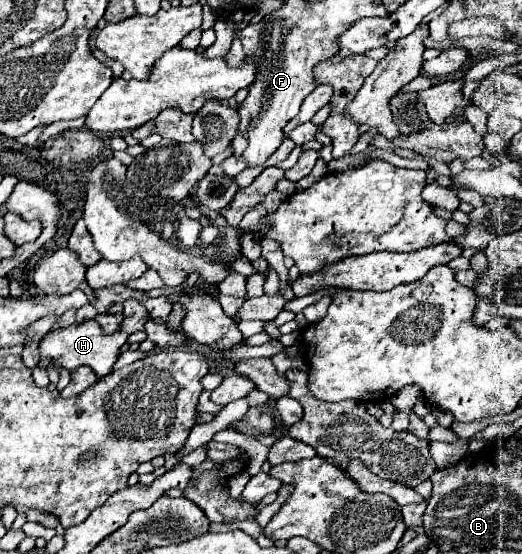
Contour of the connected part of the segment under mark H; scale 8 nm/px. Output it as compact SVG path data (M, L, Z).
M85 320L81 324L71 324L67 328L55 328L49 330L41 340L39 340L39 356L41 358L51 358L53 366L61 366L69 372L75 372L81 366L89 366L97 376L107 376L119 356L121 346L127 342L127 336L123 332L115 334L103 334L97 320Z

